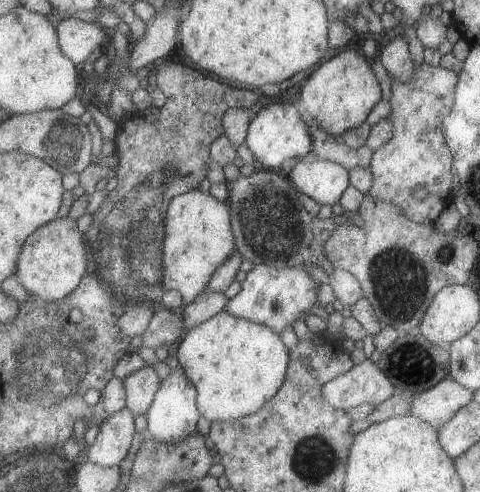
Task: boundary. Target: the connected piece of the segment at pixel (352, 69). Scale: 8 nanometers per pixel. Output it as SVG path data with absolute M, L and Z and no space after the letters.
M344 50L312 72L302 86L299 104L322 130L339 138L346 130L367 122L368 114L380 100L382 89L366 56L355 50Z

